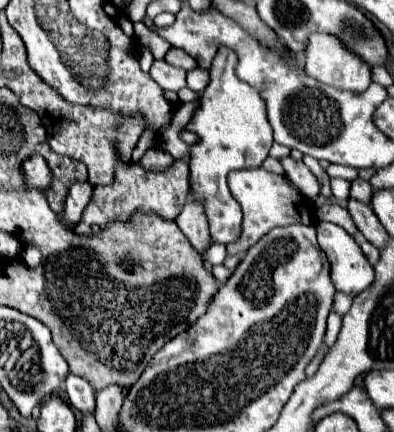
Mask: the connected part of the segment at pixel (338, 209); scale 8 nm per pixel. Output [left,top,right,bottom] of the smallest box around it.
[316,204,358,236]

